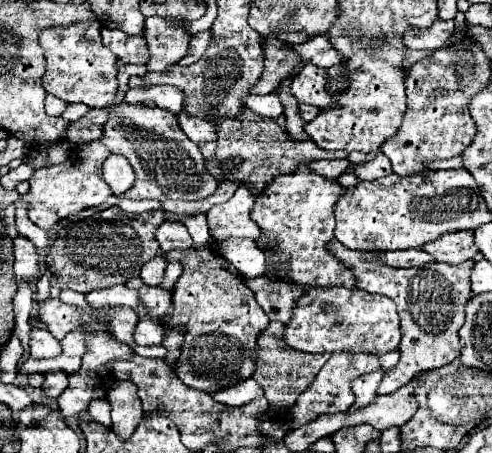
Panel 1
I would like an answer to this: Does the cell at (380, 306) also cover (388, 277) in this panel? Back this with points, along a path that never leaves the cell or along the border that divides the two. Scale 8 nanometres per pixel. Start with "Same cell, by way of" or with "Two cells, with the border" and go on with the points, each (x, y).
Two cells, with the border (382, 295), (385, 295), (386, 297), (389, 297), (392, 301), (394, 301), (398, 310), (400, 320), (400, 331), (402, 334), (399, 351)

